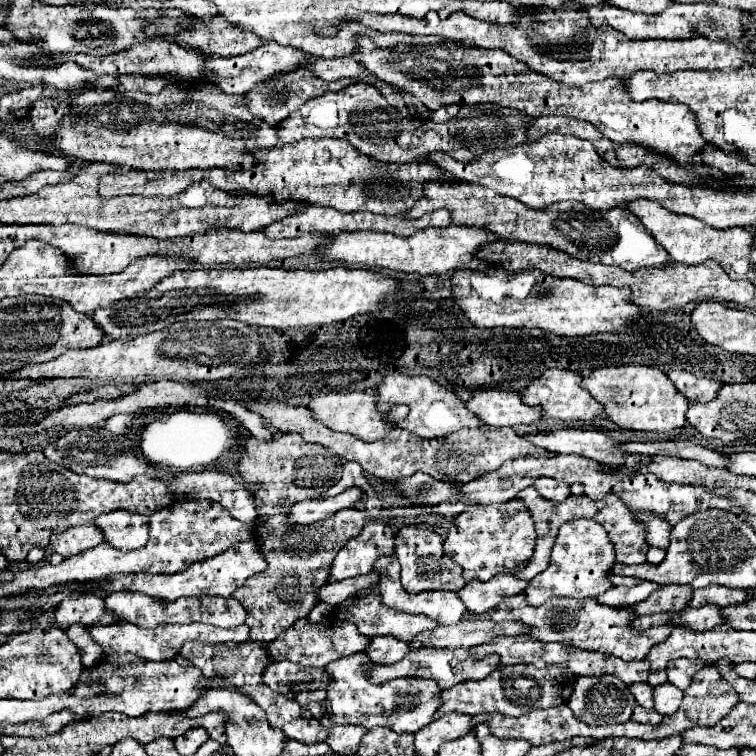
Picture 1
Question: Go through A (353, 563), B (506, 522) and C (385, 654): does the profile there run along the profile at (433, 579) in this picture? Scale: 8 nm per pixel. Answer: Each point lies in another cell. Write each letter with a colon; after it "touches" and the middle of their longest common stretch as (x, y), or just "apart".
A: touches (394, 541)
B: touches (453, 561)
C: apart

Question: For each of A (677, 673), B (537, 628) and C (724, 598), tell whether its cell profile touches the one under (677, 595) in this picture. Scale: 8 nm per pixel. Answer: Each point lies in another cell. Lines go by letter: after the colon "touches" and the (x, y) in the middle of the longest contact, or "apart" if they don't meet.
A: apart
B: touches (631, 611)
C: touches (689, 598)

